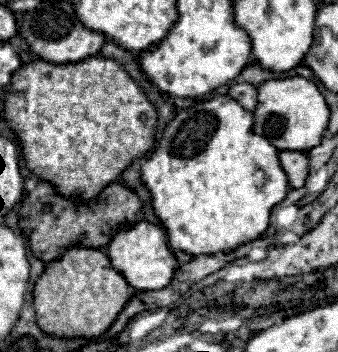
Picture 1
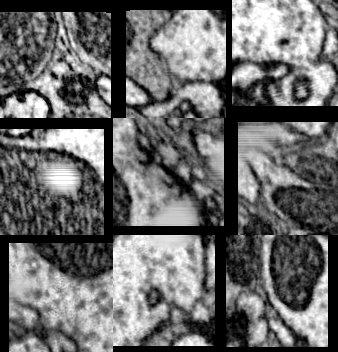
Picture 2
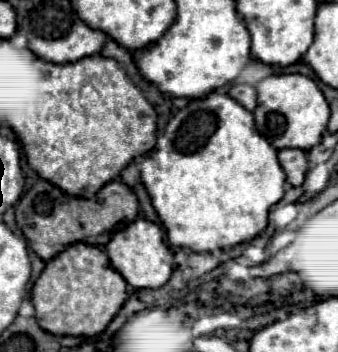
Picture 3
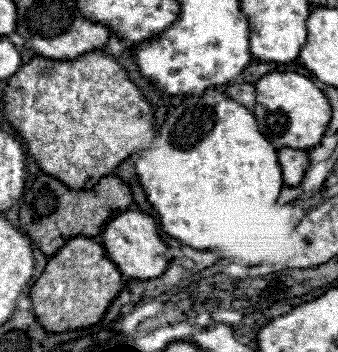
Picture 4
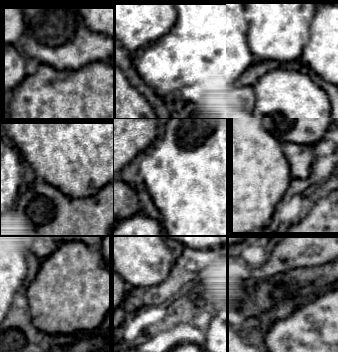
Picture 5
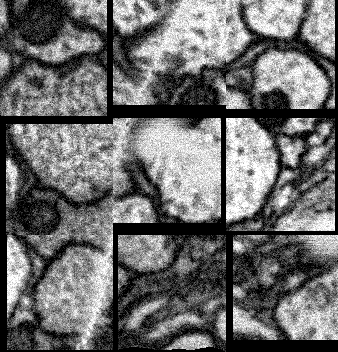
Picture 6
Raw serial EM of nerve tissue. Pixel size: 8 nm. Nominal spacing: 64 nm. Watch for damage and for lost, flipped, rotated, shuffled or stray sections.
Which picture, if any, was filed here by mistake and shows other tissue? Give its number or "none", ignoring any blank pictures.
2

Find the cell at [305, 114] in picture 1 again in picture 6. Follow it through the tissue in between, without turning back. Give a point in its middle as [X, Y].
[289, 88]

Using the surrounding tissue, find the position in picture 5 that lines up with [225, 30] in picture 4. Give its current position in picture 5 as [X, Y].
[225, 33]

